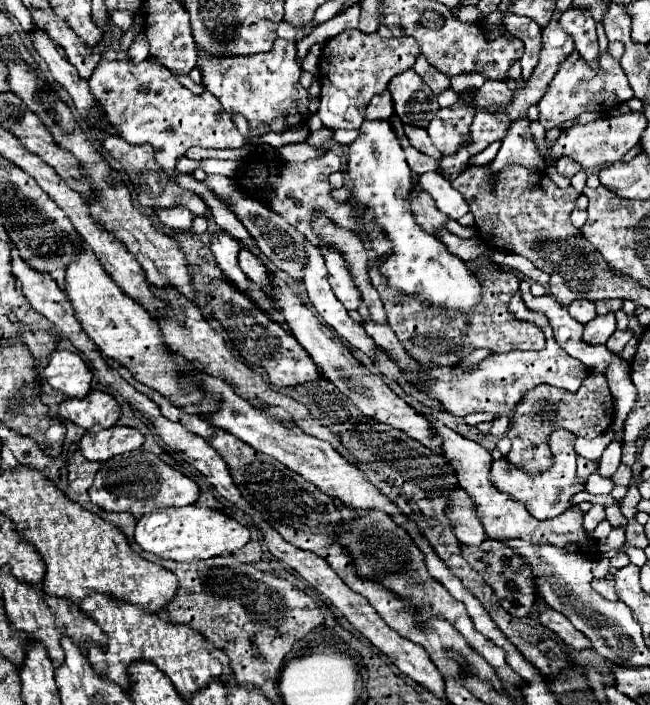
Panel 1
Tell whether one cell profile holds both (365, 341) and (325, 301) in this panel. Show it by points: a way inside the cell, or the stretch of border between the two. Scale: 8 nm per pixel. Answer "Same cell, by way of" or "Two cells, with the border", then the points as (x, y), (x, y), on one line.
Same cell, by way of (340, 327)

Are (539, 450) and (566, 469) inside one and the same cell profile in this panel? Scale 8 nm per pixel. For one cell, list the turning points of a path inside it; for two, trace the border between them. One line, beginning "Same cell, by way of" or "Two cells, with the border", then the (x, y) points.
Two cells, with the border (505, 457), (518, 470), (531, 475), (539, 474), (550, 469), (555, 462), (554, 455), (548, 444), (552, 432), (567, 430), (578, 438)

